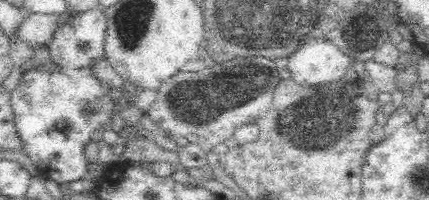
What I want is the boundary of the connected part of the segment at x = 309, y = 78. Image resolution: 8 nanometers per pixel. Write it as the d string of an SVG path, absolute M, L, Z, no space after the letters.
M322 37L291 53L287 66L290 78L296 86L316 88L338 82L345 75L349 60Z

